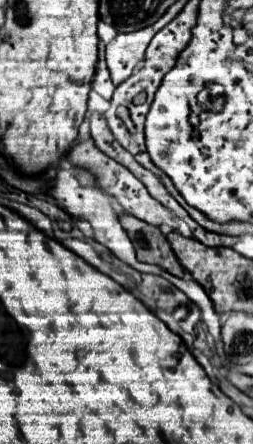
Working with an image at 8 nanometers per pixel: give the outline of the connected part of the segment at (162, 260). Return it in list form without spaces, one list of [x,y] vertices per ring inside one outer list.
[[[128,213],[120,215],[120,223],[122,223],[124,231],[128,233],[130,241],[134,243],[138,261],[158,265],[174,277],[184,275],[184,269],[178,263],[168,239],[162,235],[162,231],[158,227],[148,225],[148,223],[144,223],[144,221],[128,215]]]

